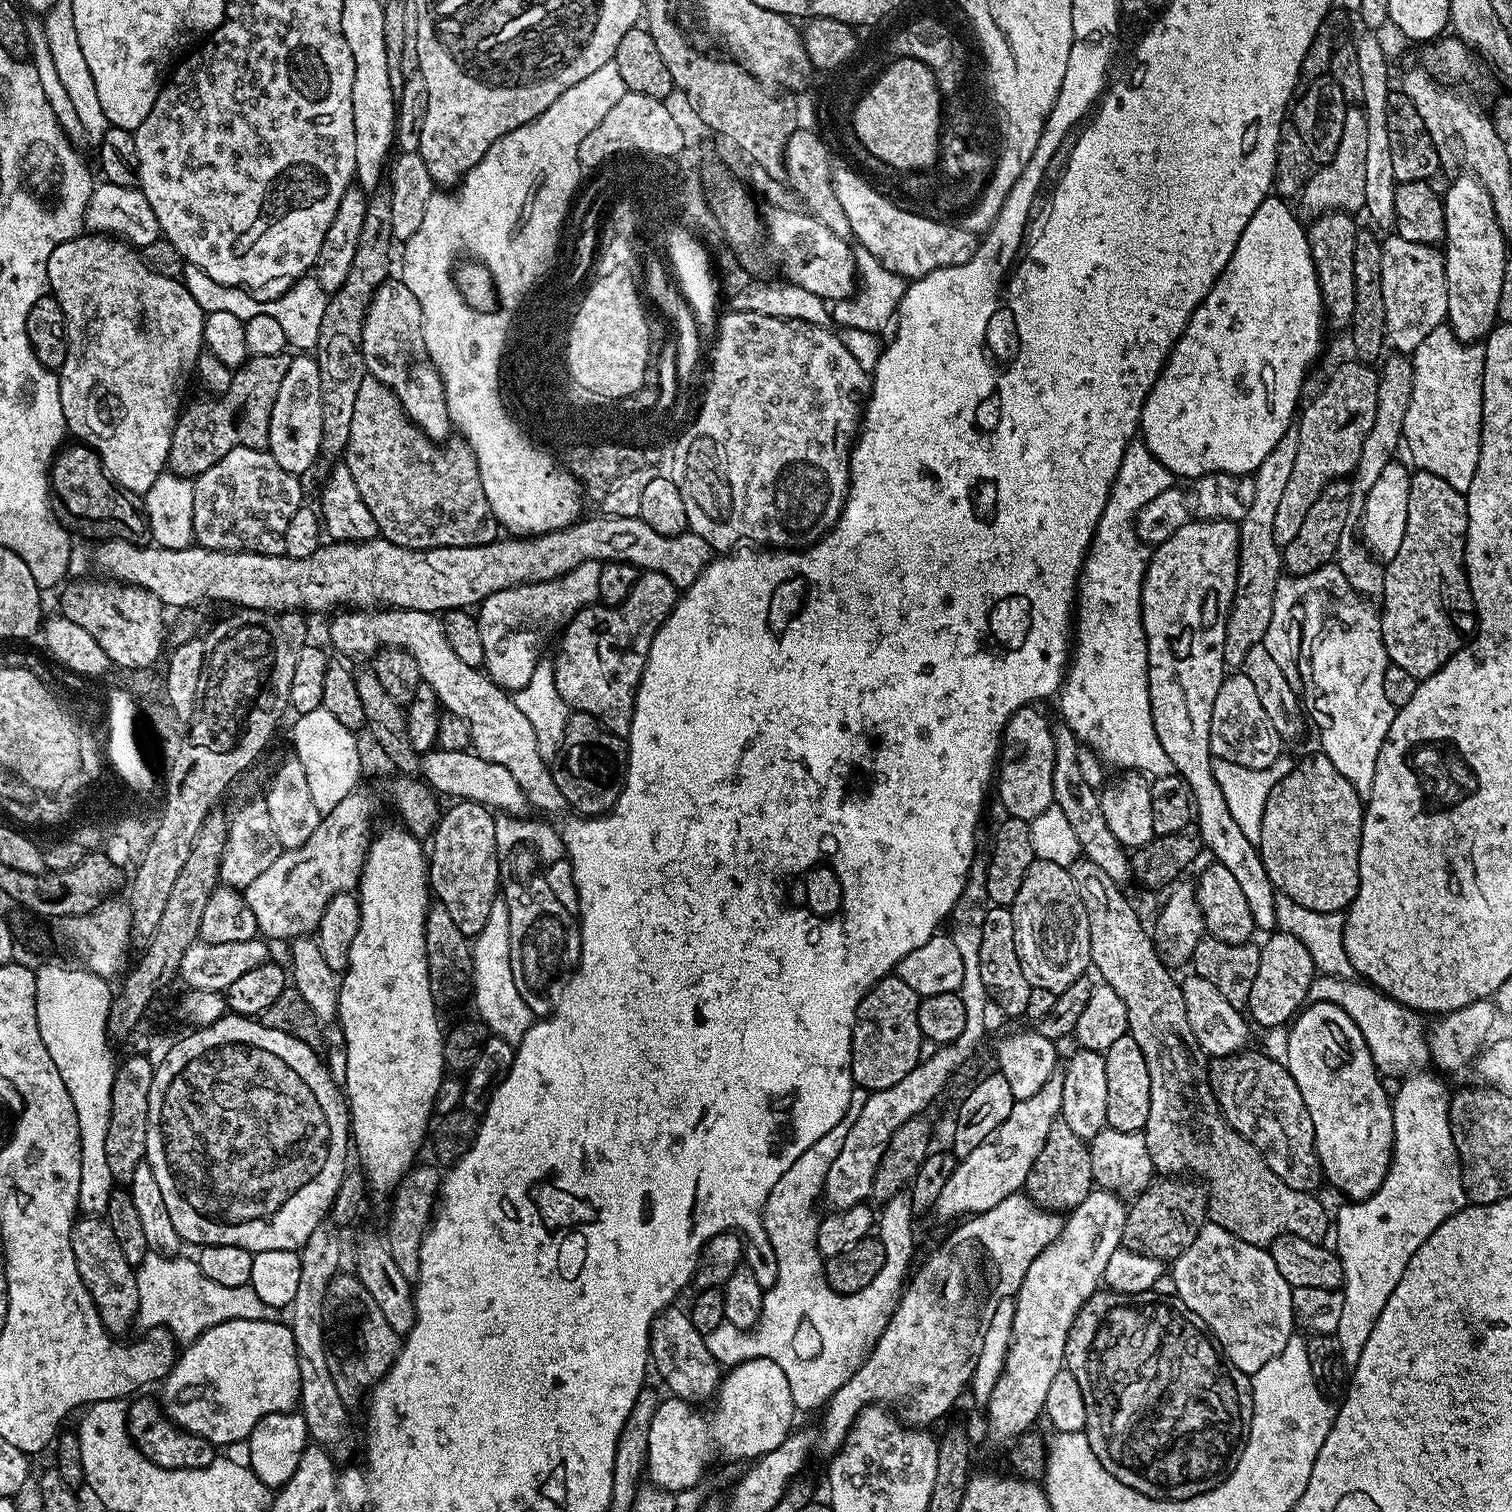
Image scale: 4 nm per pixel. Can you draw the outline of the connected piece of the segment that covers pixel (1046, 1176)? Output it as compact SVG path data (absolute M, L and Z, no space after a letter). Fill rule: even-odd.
M1058 1118L1050 1126L1046 1142L1042 1146L1042 1154L1038 1154L1034 1166L1030 1166L1030 1174L1026 1178L1024 1188L1036 1205L1057 1214L1077 1208L1082 1198L1094 1191L1088 1144L1078 1138L1078 1134L1074 1134L1074 1130L1070 1130L1064 1120Z

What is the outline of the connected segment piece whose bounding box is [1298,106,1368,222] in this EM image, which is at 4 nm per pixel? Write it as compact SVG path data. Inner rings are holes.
M1350 106L1343 111L1341 122L1341 134L1333 160L1319 165L1305 181L1299 193L1298 212L1305 221L1316 220L1323 212L1356 214L1356 211L1359 213L1363 209L1366 202L1367 118L1361 107Z

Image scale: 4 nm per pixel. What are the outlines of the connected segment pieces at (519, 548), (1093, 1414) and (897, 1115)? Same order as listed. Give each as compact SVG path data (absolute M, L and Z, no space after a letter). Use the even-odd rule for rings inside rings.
M597 514L593 520L587 518L581 519L579 522L572 523L566 528L559 528L557 532L546 532L543 534L533 535L531 538L508 538L512 540L503 540L497 538L491 544L479 544L478 546L462 546L461 548L403 548L397 544L392 544L383 538L374 540L362 540L359 542L328 542L325 543L314 554L310 554L310 558L290 558L289 556L264 556L260 552L219 552L218 550L210 550L193 546L191 548L183 548L182 550L170 550L169 548L158 548L155 546L145 546L144 544L131 544L125 540L106 540L97 543L96 548L96 568L97 573L103 574L105 577L111 578L121 584L137 584L140 588L145 588L150 594L158 597L164 605L169 609L179 610L182 608L190 608L199 605L200 600L229 600L230 603L236 604L240 608L260 608L263 612L295 612L303 610L305 613L324 612L327 608L335 609L337 606L372 606L377 600L377 605L387 606L388 608L405 608L406 610L422 610L423 612L434 612L443 614L449 612L452 608L467 608L480 605L486 597L494 594L498 590L506 590L513 588L515 584L537 584L539 580L553 580L559 576L564 576L570 570L574 570L574 566L578 566L584 560L599 560L607 562L617 560L618 562L626 562L633 564L635 568L645 572L657 572L658 574L666 574L666 578L670 578L670 582L676 584L677 589L683 590L689 588L690 585L700 577L702 570L711 564L714 559L714 549L706 542L706 538L698 538L698 534L693 532L683 532L677 536L667 536L666 534L658 534L658 530L654 530L651 526L646 526L646 522L639 516L631 516L630 518L622 518L621 516L606 516Z
M1097 1290L1095 1294L1078 1310L1074 1322L1070 1326L1070 1334L1066 1338L1064 1363L1067 1371L1078 1378L1078 1387L1082 1390L1082 1398L1086 1398L1086 1426L1083 1433L1090 1442L1090 1450L1118 1478L1118 1482L1130 1486L1132 1491L1141 1492L1155 1500L1189 1500L1206 1490L1216 1488L1227 1481L1234 1470L1238 1458L1242 1458L1242 1450L1248 1441L1248 1431L1252 1421L1252 1381L1249 1373L1232 1367L1224 1359L1219 1347L1214 1343L1206 1322L1194 1314L1175 1295L1160 1296L1154 1290L1142 1294L1122 1294L1111 1290Z
M977 858L972 861L972 872L968 876L964 892L958 898L958 902L954 906L950 917L950 925L952 924L950 935L955 949L959 951L959 957L962 958L963 975L959 994L962 998L962 1006L966 1006L966 1026L962 1030L962 1034L958 1034L958 1038L954 1038L954 1042L939 1045L934 1058L916 1064L914 1070L910 1070L910 1074L906 1074L906 1078L902 1082L897 1082L895 1086L886 1086L886 1090L868 1093L862 1114L858 1115L854 1126L850 1127L850 1134L841 1139L840 1147L836 1149L834 1162L829 1164L828 1173L822 1182L822 1200L823 1203L829 1204L829 1209L843 1210L845 1208L853 1208L854 1205L863 1204L871 1197L872 1183L874 1182L874 1174L878 1170L878 1162L882 1158L882 1154L886 1150L894 1130L898 1130L898 1126L902 1126L907 1120L912 1120L915 1116L927 1113L927 1108L943 1094L944 1087L948 1084L948 1079L975 1054L976 1047L984 1040L984 1023L988 1020L990 1001L986 986L982 982L982 966L978 962L978 950L982 950L982 922L984 921L986 908L985 905L980 905L976 900L981 900L982 902L988 900L988 895L986 894L987 873L988 865L983 859Z

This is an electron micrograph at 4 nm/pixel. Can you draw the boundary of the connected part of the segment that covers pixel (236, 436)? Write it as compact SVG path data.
M252 356L233 375L232 385L225 393L208 400L196 400L181 411L176 429L172 431L167 471L174 476L201 476L214 462L218 462L235 448L267 449L270 434L270 414L282 378L286 378L289 357Z

